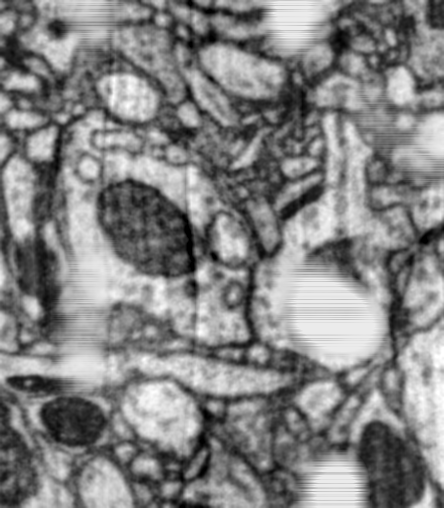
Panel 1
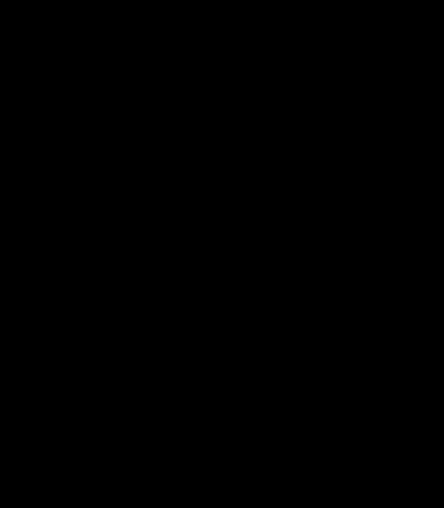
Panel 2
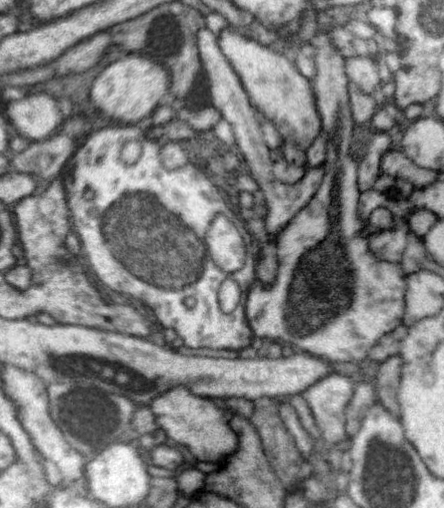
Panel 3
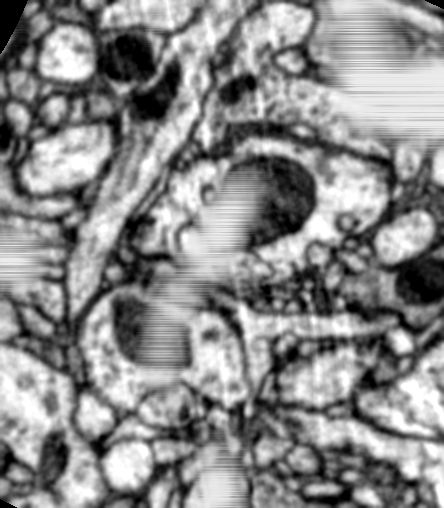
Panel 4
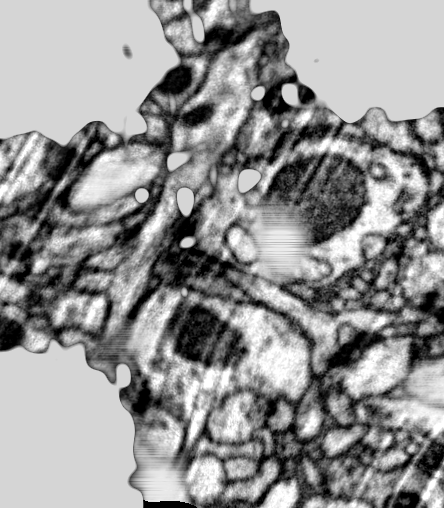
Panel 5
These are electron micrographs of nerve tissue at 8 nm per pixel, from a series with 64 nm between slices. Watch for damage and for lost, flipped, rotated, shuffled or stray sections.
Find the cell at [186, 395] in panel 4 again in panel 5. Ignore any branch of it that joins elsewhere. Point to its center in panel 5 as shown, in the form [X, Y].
[238, 420]

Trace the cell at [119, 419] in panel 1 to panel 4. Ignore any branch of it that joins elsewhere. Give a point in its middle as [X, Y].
[99, 106]

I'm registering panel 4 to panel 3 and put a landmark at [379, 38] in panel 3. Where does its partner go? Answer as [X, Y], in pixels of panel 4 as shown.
[336, 481]

